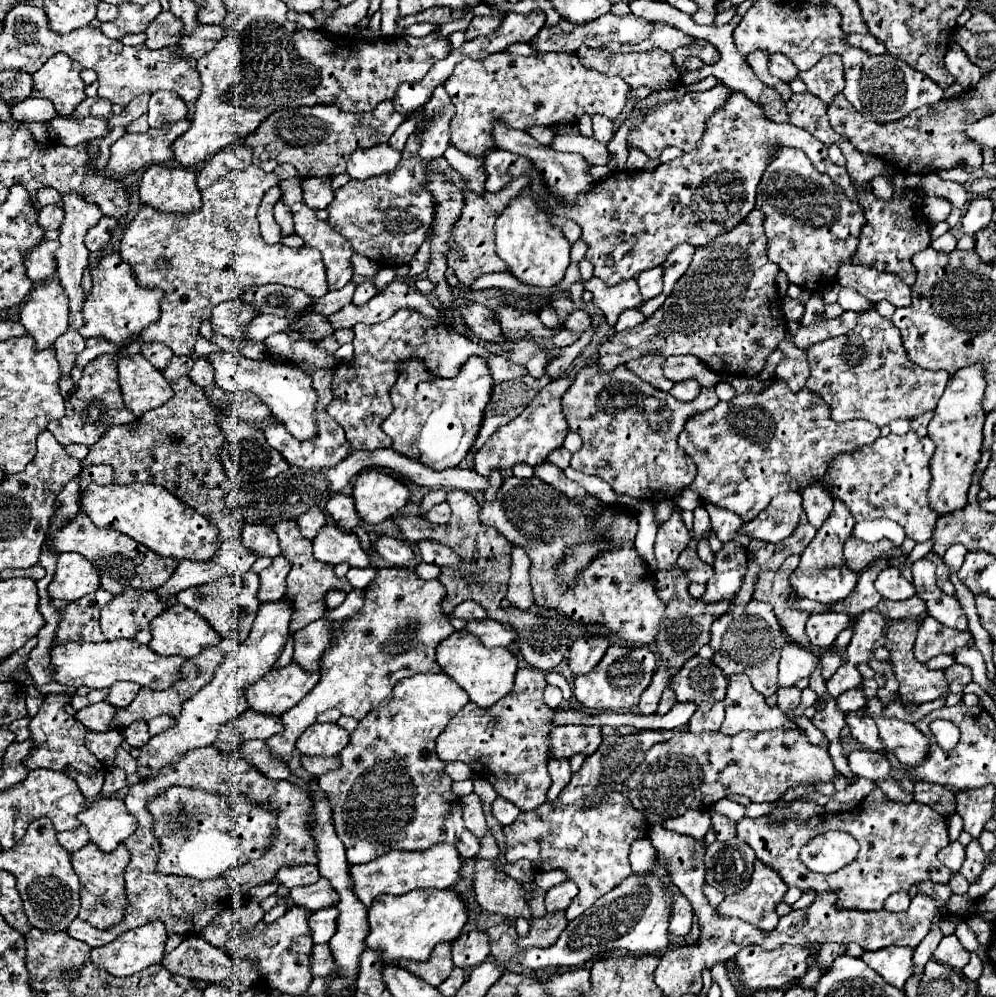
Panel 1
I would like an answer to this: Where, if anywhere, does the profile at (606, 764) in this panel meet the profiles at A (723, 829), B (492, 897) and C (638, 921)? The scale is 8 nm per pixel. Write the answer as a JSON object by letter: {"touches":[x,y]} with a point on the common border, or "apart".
{"A":"apart","B":{"touches":[505,850]},"C":{"touches":[600,897]}}

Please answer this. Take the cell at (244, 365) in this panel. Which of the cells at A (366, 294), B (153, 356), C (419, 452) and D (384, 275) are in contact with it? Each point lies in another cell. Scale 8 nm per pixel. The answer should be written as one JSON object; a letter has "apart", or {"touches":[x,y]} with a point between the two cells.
{"A":"apart","B":"apart","C":"apart","D":"apart"}

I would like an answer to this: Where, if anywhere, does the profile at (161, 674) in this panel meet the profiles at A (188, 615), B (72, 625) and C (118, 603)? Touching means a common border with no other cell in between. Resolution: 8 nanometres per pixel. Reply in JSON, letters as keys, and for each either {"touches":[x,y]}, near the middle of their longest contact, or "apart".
{"A":{"touches":[165,655]},"B":{"touches":[78,642]},"C":{"touches":[129,640]}}

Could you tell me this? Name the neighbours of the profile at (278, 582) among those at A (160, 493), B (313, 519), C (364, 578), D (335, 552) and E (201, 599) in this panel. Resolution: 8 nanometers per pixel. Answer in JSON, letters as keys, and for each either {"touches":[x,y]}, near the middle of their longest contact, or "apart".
{"A":"apart","B":"apart","C":"apart","D":"apart","E":{"touches":[258,588]}}

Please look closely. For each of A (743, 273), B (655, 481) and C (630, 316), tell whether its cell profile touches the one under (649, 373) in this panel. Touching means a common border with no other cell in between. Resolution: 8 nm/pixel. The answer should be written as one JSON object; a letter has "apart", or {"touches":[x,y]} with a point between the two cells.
{"A":{"touches":[646,353]},"B":{"touches":[644,379]},"C":"apart"}

